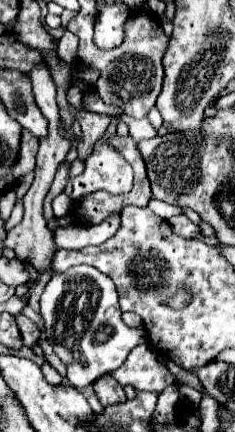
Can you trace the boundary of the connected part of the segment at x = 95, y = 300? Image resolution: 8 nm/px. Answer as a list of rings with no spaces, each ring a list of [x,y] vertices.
[[[72,266],[52,276],[40,298],[40,312],[46,322],[46,340],[66,364],[68,380],[76,388],[84,388],[98,376],[120,368],[132,348],[148,342],[144,328],[124,324],[114,282],[92,266]]]

